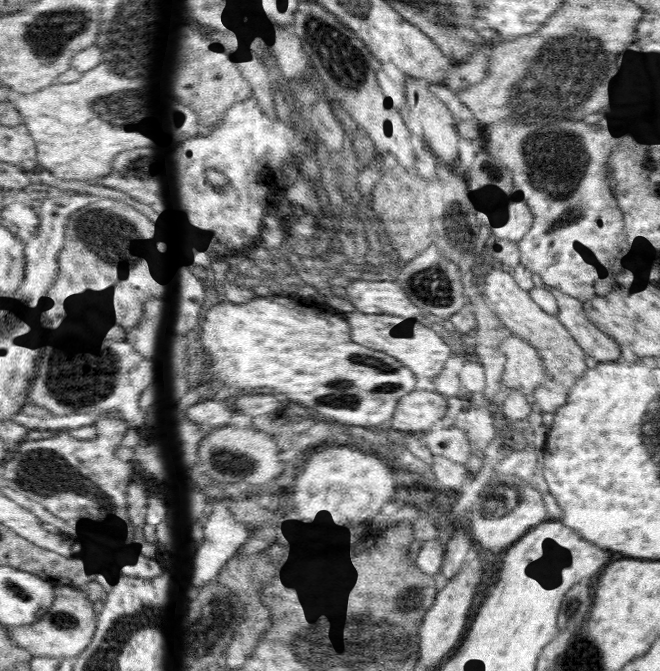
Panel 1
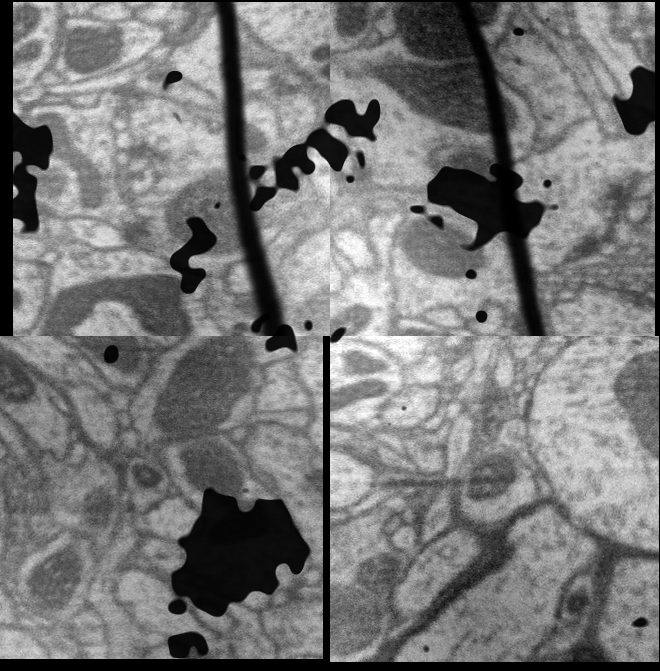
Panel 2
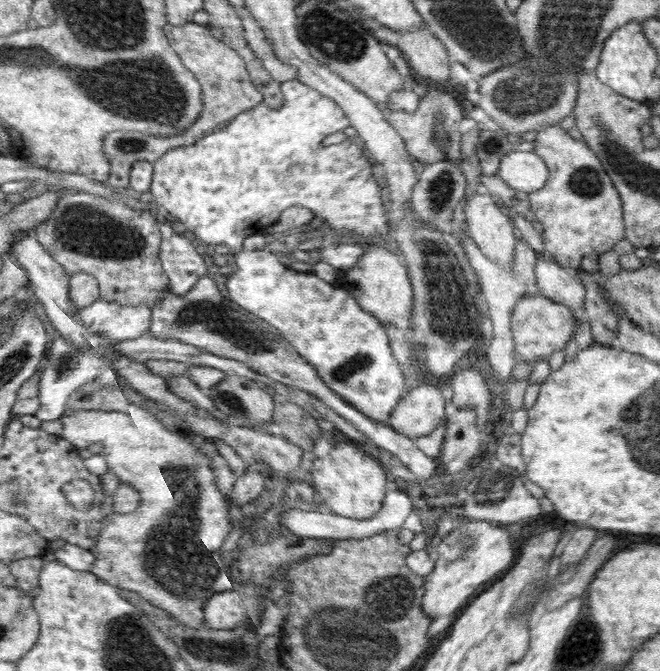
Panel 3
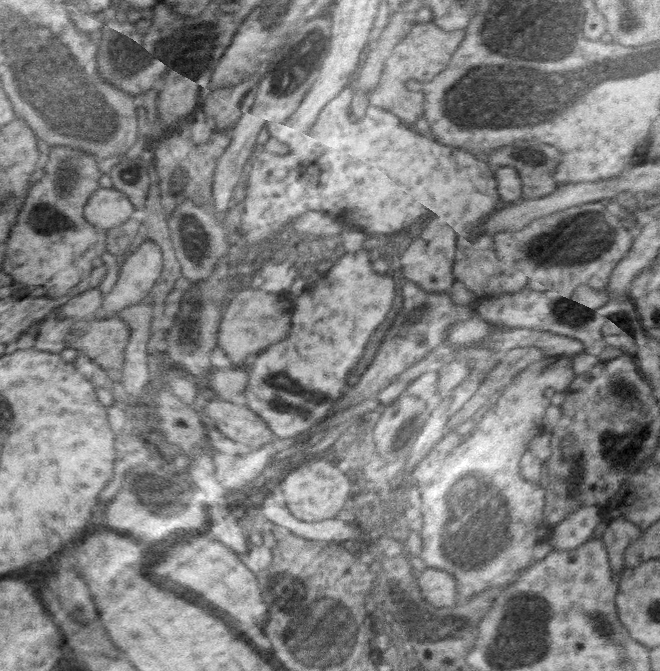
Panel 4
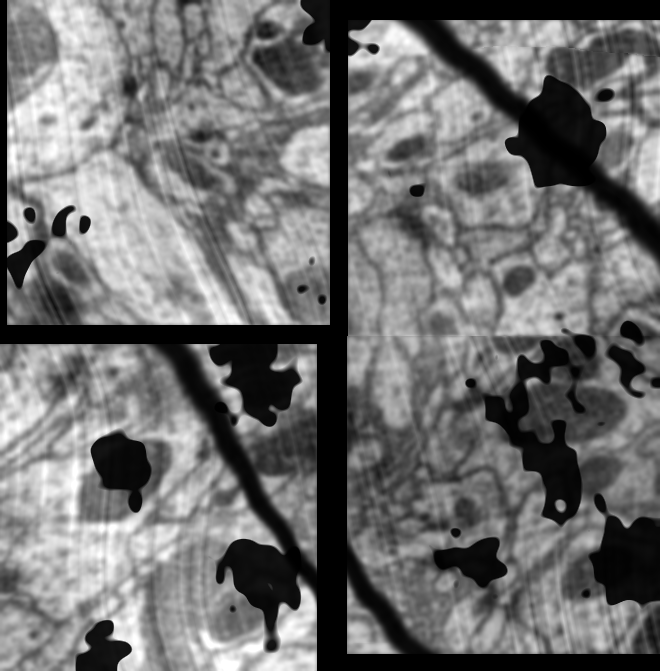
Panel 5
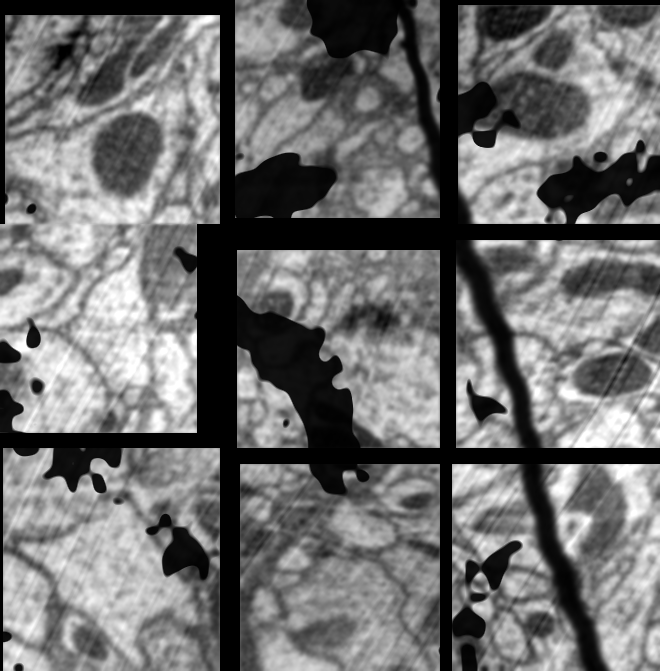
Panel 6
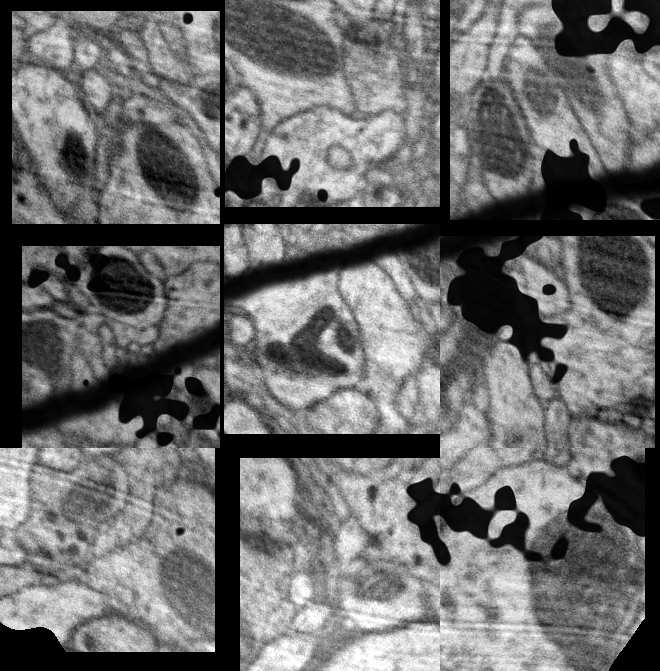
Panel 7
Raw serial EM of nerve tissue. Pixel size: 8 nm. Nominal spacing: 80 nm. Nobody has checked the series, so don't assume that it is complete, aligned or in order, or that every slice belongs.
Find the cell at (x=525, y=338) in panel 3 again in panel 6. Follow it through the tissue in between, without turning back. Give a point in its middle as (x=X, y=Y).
(x=170, y=363)

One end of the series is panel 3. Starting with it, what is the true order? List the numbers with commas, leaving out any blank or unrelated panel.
3, 4, 2, 1, 7, 5, 6

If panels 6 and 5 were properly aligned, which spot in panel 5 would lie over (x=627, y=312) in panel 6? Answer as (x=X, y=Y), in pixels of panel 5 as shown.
(x=616, y=615)

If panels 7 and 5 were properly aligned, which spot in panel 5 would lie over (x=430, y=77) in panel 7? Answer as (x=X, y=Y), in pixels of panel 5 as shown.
(x=409, y=414)

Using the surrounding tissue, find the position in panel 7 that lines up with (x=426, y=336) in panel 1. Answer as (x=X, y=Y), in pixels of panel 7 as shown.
(x=400, y=309)

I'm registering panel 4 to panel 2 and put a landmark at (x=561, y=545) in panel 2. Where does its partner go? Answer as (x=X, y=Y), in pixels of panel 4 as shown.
(x=88, y=562)

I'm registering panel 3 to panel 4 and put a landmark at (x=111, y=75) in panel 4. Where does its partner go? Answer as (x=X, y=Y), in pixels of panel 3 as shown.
(x=495, y=47)

